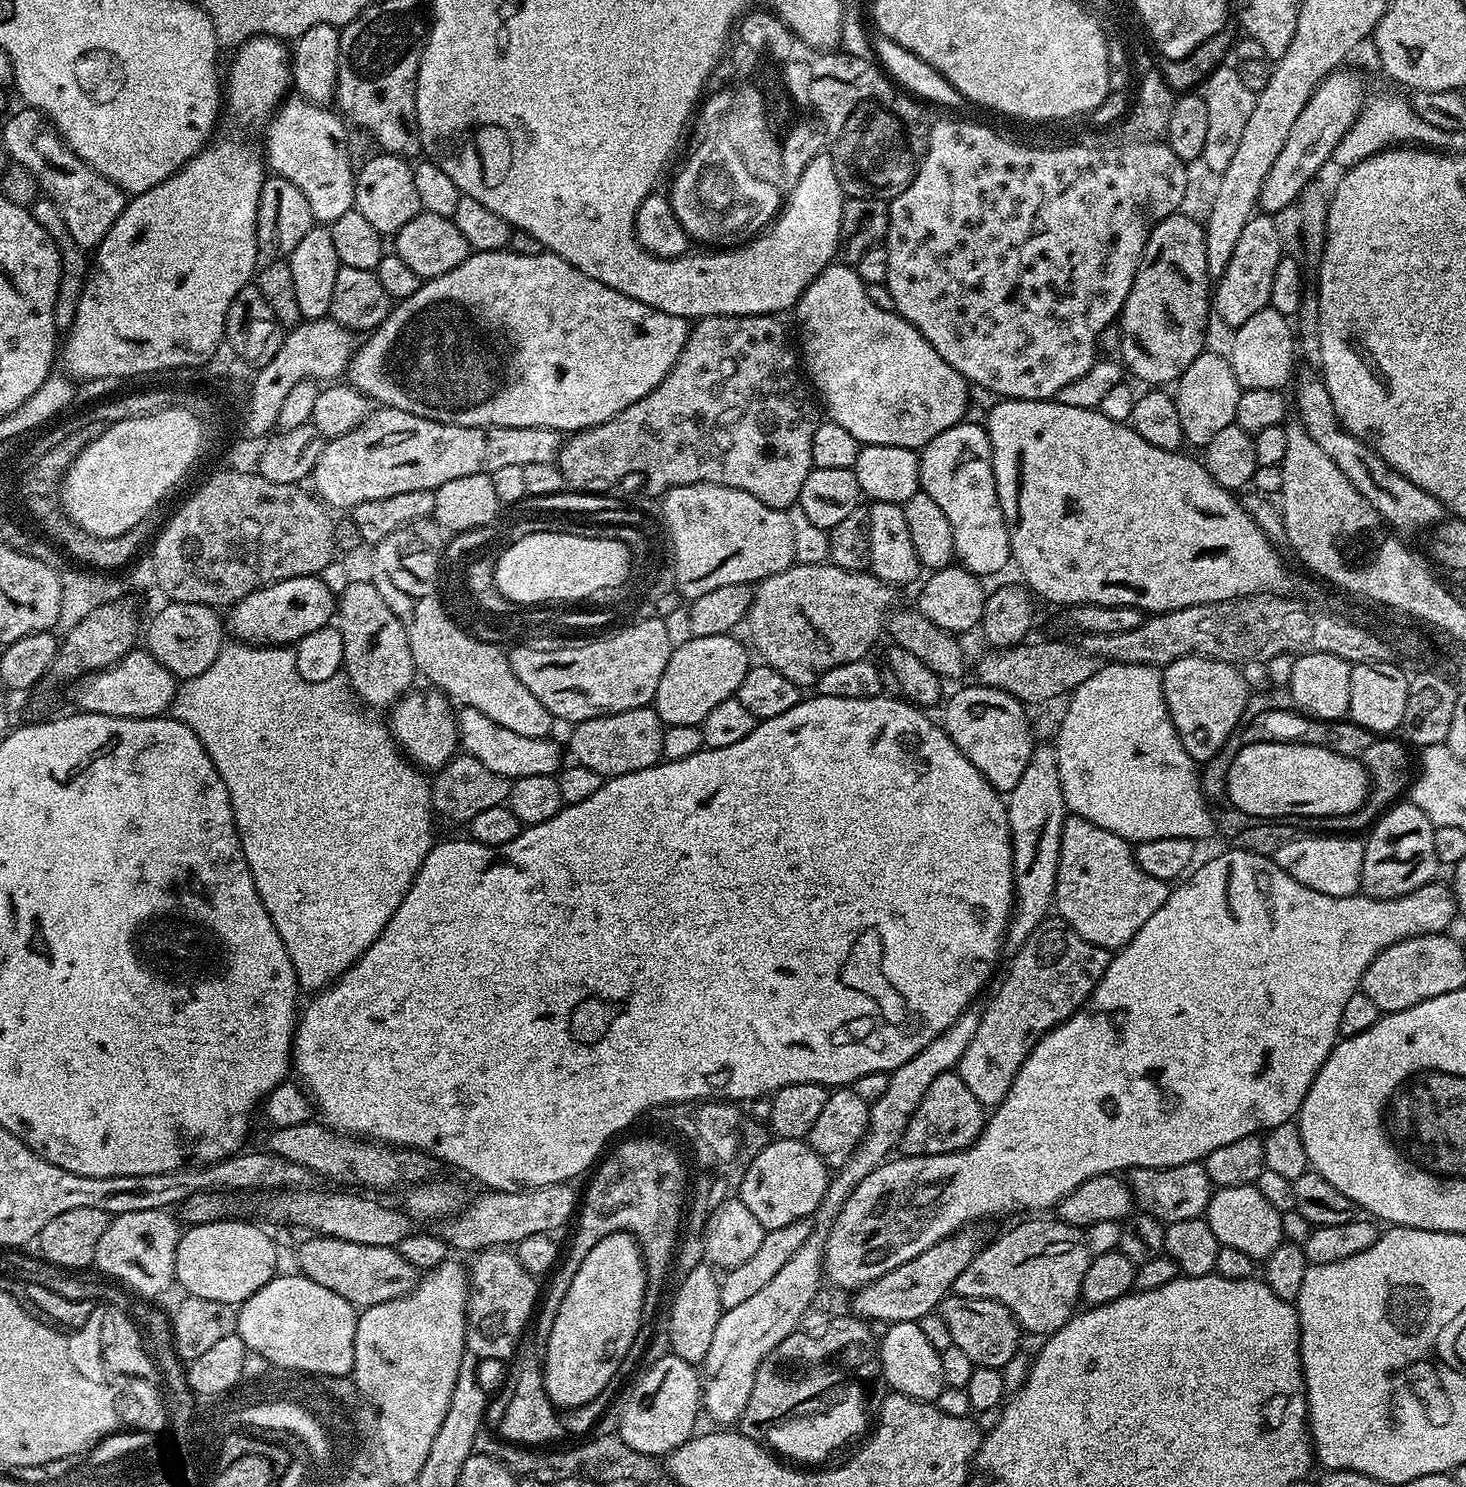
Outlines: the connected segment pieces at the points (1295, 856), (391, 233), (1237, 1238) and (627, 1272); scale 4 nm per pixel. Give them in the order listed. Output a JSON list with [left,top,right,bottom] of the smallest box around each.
[[1275,834,1364,896],[354,154,422,237],[1206,1184,1285,1262],[542,1232,644,1409]]

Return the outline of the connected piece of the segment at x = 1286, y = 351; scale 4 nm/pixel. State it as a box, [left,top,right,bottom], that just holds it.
[1230,306,1298,390]

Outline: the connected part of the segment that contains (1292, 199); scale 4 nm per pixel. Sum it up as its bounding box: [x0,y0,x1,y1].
[1258,70,1362,214]

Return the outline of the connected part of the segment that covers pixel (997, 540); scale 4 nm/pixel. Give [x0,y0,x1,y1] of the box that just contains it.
[919,422,1012,578]

